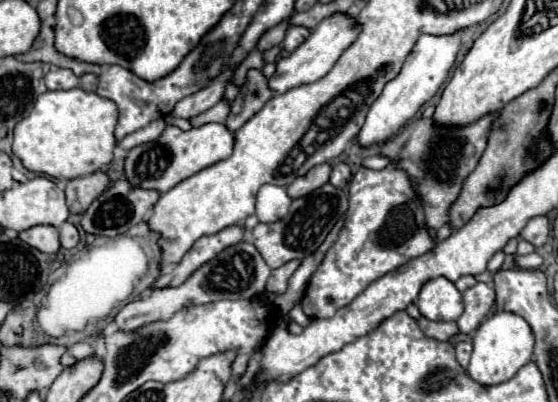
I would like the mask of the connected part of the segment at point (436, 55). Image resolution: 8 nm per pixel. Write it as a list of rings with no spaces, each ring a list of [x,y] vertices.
[[[457,30],[453,34],[441,34],[441,36],[439,34],[421,34],[413,52],[405,60],[401,74],[395,80],[391,80],[385,86],[385,90],[381,92],[381,96],[373,102],[373,106],[367,114],[367,120],[357,136],[359,144],[371,146],[371,144],[389,140],[407,124],[407,120],[411,120],[417,114],[417,110],[427,100],[431,100],[437,94],[437,90],[441,88],[441,84],[445,82],[445,78],[449,76],[449,72],[455,64],[455,56],[461,48],[461,38],[463,38],[463,30]]]

